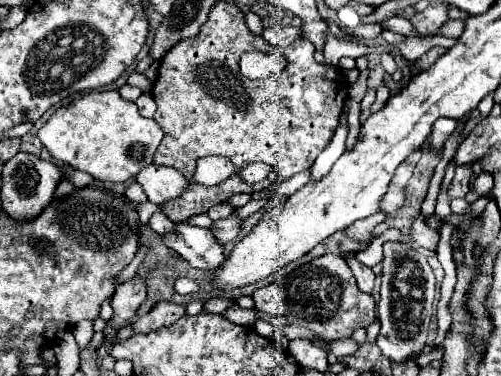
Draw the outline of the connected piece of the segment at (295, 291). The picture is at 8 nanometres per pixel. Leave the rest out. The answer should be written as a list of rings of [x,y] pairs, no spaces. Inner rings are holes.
[[[332,253],[312,259],[310,263],[294,269],[290,275],[256,289],[252,299],[256,303],[256,311],[264,311],[268,315],[280,313],[288,319],[288,323],[314,331],[326,343],[352,337],[354,329],[368,327],[376,319],[376,301],[372,293],[360,291],[346,259]],[[278,293],[282,293],[282,301],[278,299]]]

